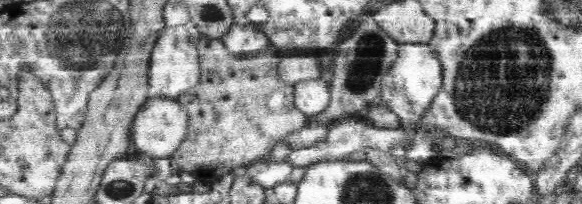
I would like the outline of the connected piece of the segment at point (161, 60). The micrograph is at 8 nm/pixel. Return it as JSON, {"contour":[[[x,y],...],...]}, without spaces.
{"contour":[[[189,21],[173,27],[165,26],[153,46],[148,71],[149,98],[169,98],[178,100],[180,95],[189,92],[200,80],[200,59],[198,43],[203,35],[196,25]]]}

